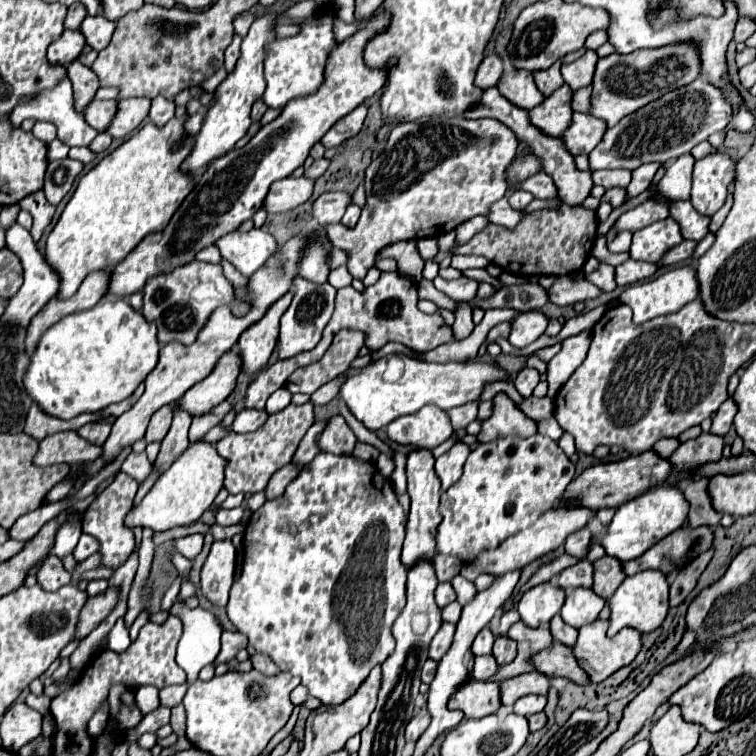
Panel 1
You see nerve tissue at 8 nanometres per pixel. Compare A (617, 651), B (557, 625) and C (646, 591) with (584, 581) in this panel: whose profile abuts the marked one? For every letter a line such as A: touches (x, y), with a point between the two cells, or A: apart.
A: apart
B: apart
C: apart

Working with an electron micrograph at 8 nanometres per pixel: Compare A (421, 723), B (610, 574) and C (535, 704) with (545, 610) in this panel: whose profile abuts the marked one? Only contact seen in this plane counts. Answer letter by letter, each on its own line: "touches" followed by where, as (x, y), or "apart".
A: apart
B: apart
C: apart

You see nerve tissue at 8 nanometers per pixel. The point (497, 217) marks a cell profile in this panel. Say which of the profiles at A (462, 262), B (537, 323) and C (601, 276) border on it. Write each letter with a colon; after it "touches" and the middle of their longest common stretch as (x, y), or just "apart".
A: apart
B: apart
C: apart

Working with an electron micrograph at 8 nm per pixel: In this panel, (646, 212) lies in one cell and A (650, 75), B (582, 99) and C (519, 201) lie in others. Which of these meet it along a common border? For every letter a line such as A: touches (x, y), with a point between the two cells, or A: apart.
A: apart
B: apart
C: apart

